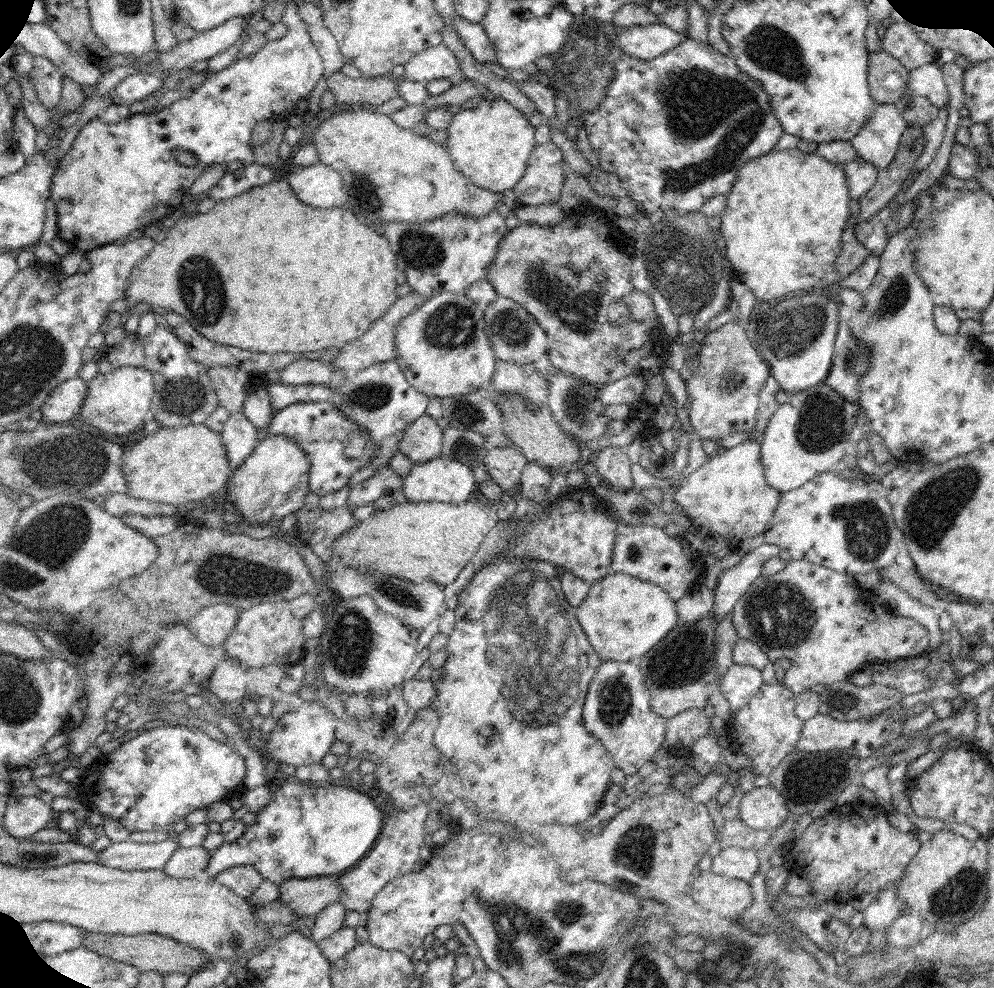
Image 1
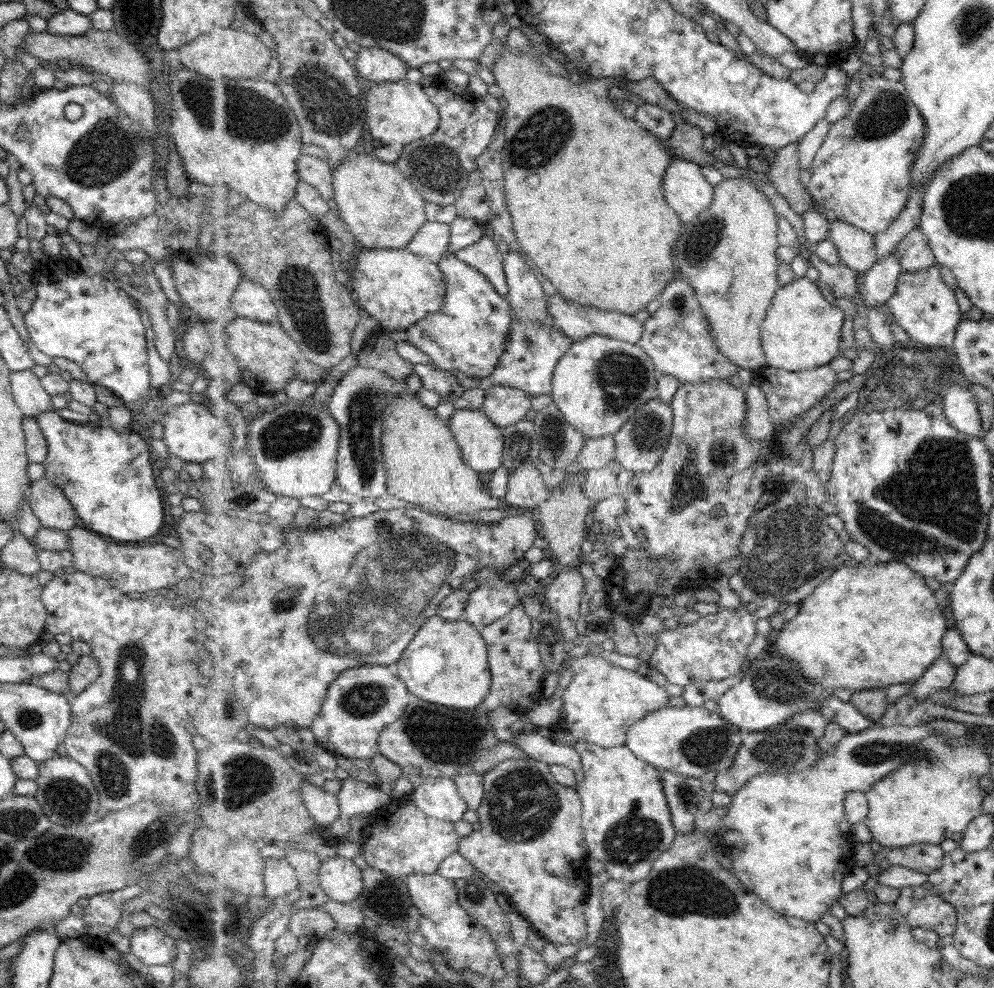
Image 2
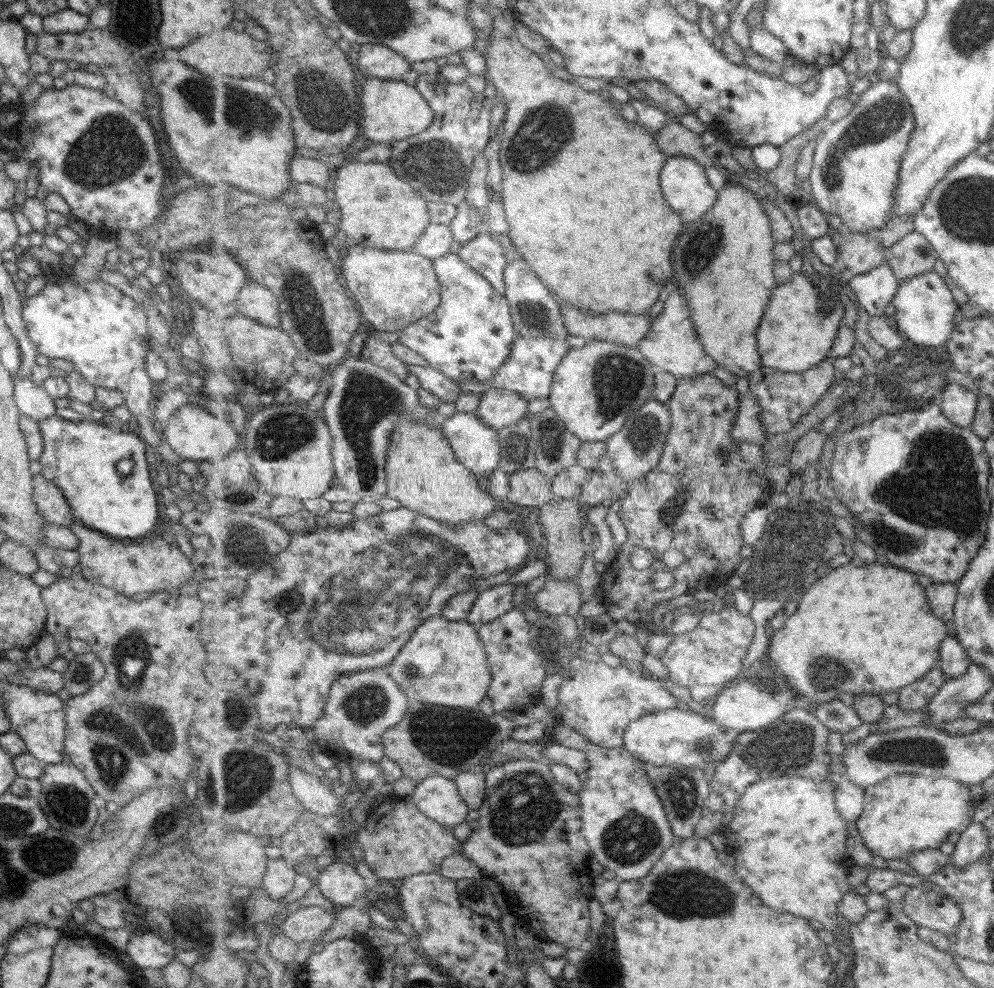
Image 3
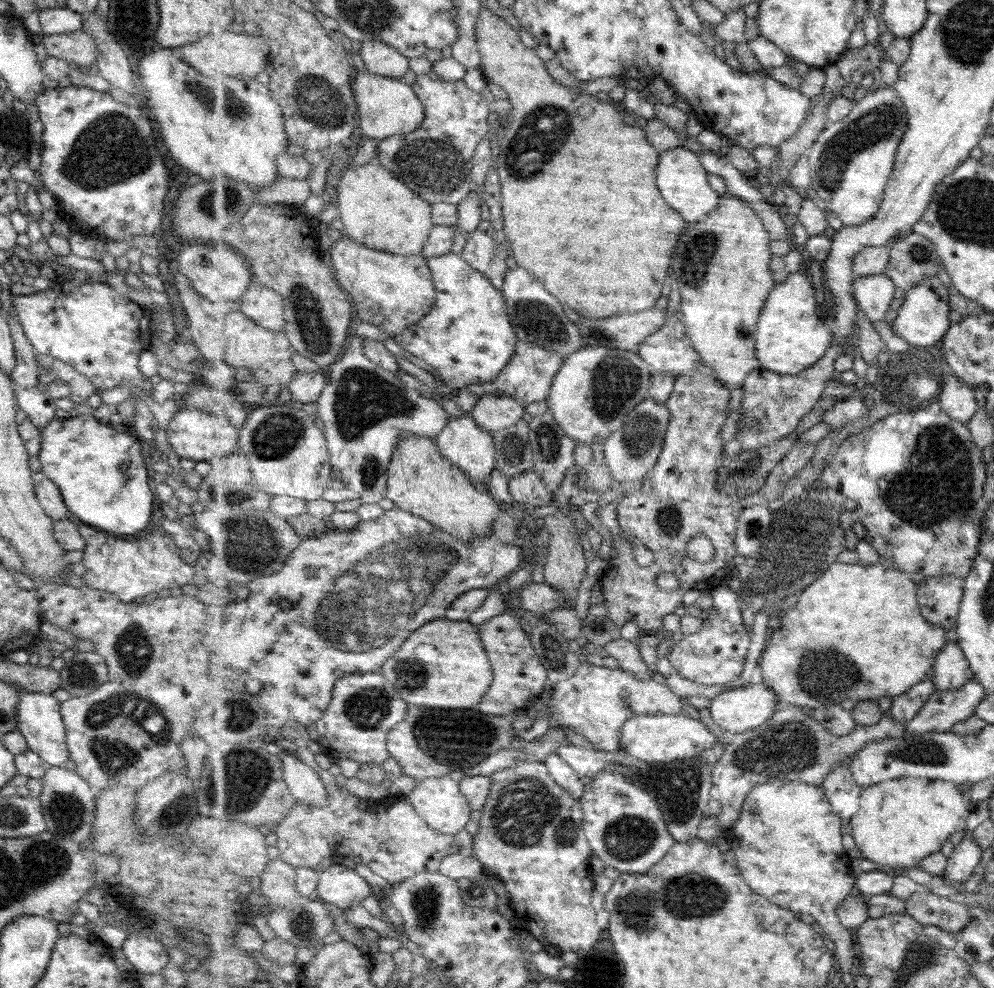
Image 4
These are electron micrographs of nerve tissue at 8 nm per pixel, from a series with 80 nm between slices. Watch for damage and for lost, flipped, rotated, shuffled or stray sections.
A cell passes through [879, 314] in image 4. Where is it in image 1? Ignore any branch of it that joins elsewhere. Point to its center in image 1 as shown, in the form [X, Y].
[473, 34]

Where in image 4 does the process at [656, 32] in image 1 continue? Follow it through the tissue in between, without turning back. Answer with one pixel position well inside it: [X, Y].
[958, 399]

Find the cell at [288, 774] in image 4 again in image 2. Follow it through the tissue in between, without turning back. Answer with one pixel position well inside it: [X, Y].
[325, 808]

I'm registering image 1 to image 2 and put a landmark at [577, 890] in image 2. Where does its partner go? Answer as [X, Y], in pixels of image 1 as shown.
[885, 606]

